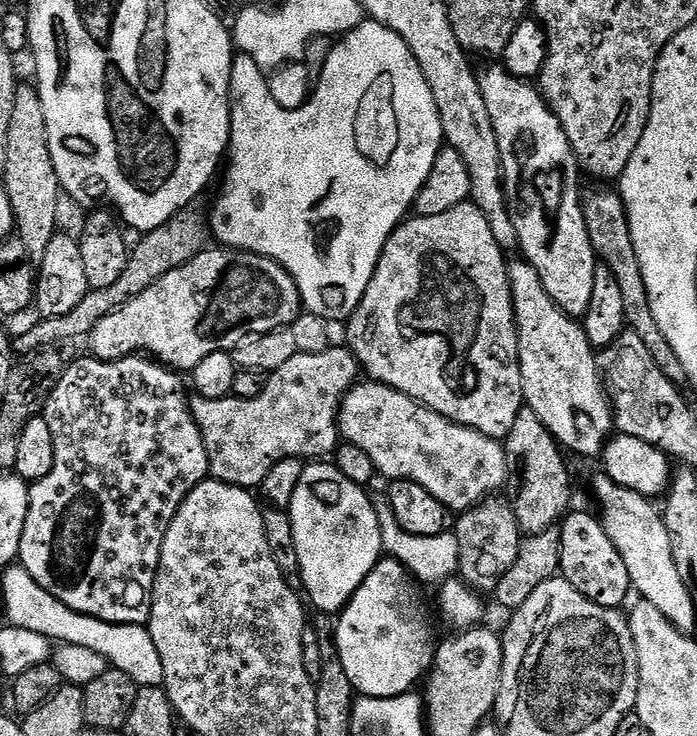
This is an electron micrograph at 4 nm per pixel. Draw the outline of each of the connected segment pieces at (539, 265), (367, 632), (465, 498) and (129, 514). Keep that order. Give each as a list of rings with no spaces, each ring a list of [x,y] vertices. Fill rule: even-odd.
[[[502,66],[481,71],[479,77],[482,98],[486,98],[486,110],[490,110],[490,122],[498,138],[500,165],[504,171],[504,195],[508,197],[508,213],[518,230],[519,251],[524,251],[523,259],[538,273],[552,301],[566,315],[583,318],[588,312],[590,300],[594,298],[598,257],[586,230],[580,184],[582,169],[576,163],[566,130],[562,130],[562,122],[558,122],[535,83],[511,76]]]
[[[384,558],[348,599],[336,628],[337,654],[360,696],[385,700],[413,691],[425,679],[436,657],[428,612],[420,597],[421,585],[396,559]]]
[[[357,383],[340,403],[340,435],[370,454],[381,477],[414,482],[422,490],[430,490],[438,502],[456,514],[495,497],[499,493],[496,491],[510,480],[508,455],[497,437],[447,420],[390,386],[367,383]]]
[[[144,354],[127,356],[121,360],[88,360],[73,359],[62,374],[62,378],[54,386],[50,398],[44,404],[42,417],[50,428],[53,439],[54,464],[46,478],[35,481],[29,487],[29,509],[26,513],[25,530],[22,532],[21,548],[18,557],[19,567],[24,568],[58,602],[70,606],[70,610],[81,612],[87,616],[98,618],[111,624],[147,625],[152,609],[152,591],[156,581],[156,571],[160,565],[162,542],[166,538],[166,530],[178,514],[182,502],[190,492],[201,484],[209,475],[208,451],[204,445],[202,434],[192,417],[192,406],[189,397],[184,397],[184,384],[173,369],[149,358]]]

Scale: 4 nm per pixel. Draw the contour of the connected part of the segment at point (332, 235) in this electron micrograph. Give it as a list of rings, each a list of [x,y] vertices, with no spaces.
[[[368,18],[354,31],[335,41],[333,52],[326,60],[321,78],[315,81],[312,95],[298,110],[286,110],[278,106],[278,102],[274,102],[274,94],[270,94],[268,89],[268,76],[260,71],[254,58],[243,54],[233,55],[228,98],[232,110],[232,139],[228,142],[226,167],[223,169],[224,185],[220,188],[220,197],[212,204],[212,212],[210,208],[211,235],[215,239],[217,236],[220,239],[217,241],[225,248],[235,248],[238,252],[253,252],[255,256],[265,256],[275,264],[281,264],[298,286],[301,305],[318,318],[329,322],[347,321],[362,302],[366,286],[370,286],[370,278],[378,266],[380,255],[390,234],[398,225],[403,224],[413,211],[418,190],[422,190],[426,178],[430,178],[430,170],[445,143],[436,99],[414,54],[406,46],[406,42],[402,42],[397,32]]]

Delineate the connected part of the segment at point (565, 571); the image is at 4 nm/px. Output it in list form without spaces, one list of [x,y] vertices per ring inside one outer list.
[[[569,511],[558,528],[562,542],[559,575],[568,580],[570,586],[574,586],[574,590],[590,598],[590,602],[598,606],[619,609],[628,592],[633,591],[626,562],[622,554],[618,554],[614,542],[610,542],[603,523],[597,517],[595,520],[588,512],[576,511]]]

